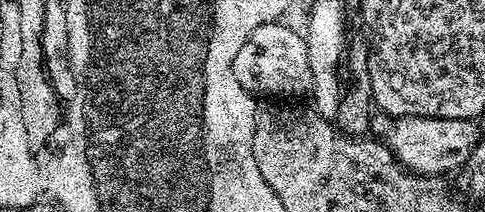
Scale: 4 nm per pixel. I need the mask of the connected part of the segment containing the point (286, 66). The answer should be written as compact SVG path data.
M270 21L245 39L241 43L241 49L237 51L237 59L233 59L233 71L237 83L245 87L248 93L276 93L279 99L295 99L310 94L313 75L309 71L309 51L307 50L307 38L279 21Z

